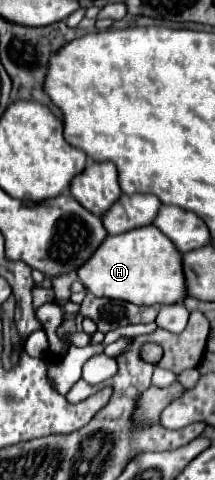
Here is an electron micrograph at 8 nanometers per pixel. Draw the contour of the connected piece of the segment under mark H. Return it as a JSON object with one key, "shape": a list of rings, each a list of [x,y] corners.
{"shape":[[[148,225],[124,235],[108,235],[96,255],[78,271],[84,287],[96,297],[120,299],[134,305],[176,305],[188,297],[182,253],[158,227]]]}

